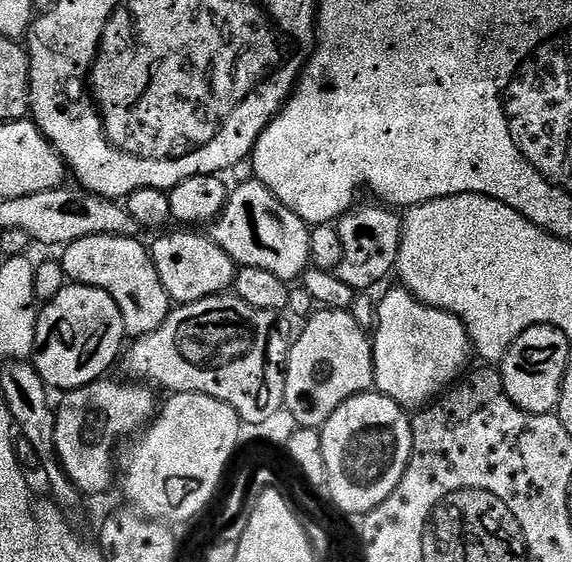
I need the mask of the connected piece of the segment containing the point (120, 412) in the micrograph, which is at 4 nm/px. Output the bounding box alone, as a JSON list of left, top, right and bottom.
[55,379,159,495]

